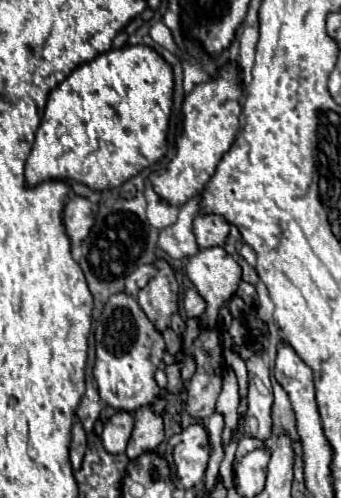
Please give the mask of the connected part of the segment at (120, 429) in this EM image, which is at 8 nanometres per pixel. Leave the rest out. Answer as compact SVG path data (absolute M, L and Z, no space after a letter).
M120 410L114 416L108 418L104 432L102 432L102 444L110 454L120 454L126 450L128 438L132 434L132 426L134 426L134 418L132 414Z

